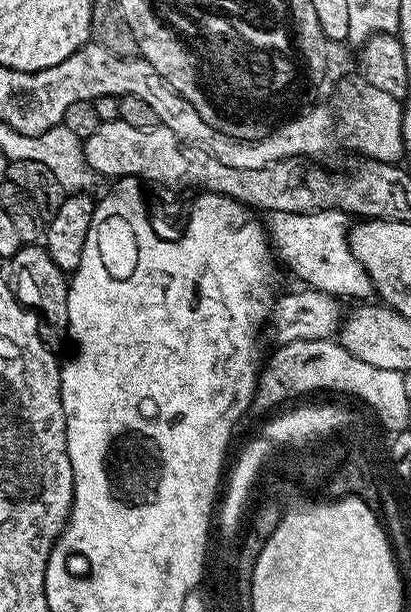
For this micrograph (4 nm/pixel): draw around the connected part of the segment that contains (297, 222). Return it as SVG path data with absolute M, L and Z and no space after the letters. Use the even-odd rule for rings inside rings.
M271 211L264 216L263 222L280 262L282 264L285 262L302 279L301 283L306 288L313 288L336 297L357 299L353 301L367 301L374 296L370 275L351 253L349 245L351 219L344 211L311 213Z

